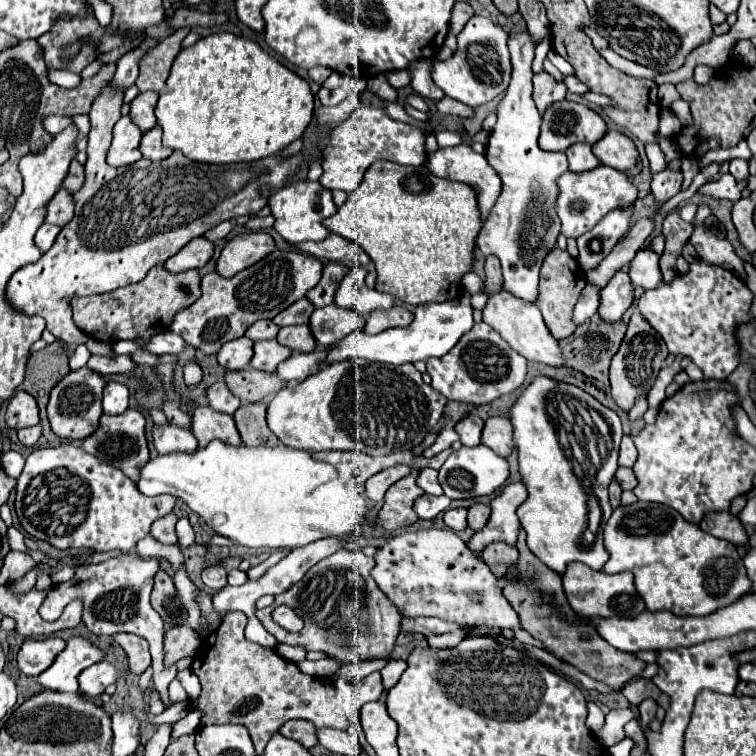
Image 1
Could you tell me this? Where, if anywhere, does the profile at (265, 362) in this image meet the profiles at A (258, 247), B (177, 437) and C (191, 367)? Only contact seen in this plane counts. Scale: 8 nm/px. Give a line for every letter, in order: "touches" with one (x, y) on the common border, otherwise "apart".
A: apart
B: apart
C: apart

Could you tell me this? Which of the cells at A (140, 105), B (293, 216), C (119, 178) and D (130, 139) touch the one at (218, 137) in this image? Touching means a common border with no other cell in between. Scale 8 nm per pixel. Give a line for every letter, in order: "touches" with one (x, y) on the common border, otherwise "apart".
A: touches (154, 109)
B: apart
C: touches (223, 163)
D: apart

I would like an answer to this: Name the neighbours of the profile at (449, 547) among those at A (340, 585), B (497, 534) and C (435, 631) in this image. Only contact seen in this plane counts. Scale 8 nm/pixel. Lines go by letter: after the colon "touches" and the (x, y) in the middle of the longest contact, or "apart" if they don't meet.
A: touches (382, 590)
B: touches (472, 550)
C: touches (440, 619)

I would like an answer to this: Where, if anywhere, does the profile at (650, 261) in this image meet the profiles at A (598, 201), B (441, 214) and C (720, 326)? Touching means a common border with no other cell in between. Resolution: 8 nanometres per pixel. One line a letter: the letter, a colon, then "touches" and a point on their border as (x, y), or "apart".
A: apart
B: apart
C: touches (654, 288)

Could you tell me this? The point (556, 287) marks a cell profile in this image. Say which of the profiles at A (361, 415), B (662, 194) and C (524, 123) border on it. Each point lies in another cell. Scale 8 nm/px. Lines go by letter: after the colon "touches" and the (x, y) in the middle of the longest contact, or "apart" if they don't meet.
A: apart
B: apart
C: touches (540, 270)

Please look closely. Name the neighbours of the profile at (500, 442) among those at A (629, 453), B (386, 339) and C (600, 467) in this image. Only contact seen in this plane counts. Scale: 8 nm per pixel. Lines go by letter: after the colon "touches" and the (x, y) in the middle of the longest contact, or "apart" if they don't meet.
A: apart
B: apart
C: touches (512, 432)

